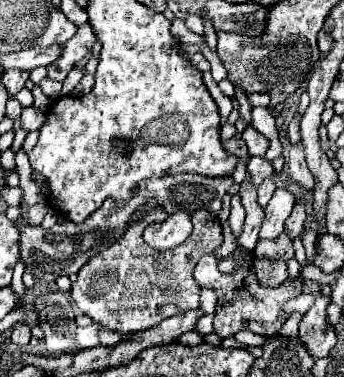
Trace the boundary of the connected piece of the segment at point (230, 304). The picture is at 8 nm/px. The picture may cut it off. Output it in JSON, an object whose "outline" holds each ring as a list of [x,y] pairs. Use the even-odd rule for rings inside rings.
{"outline":[[[236,248],[234,258],[238,260],[240,268],[226,276],[218,272],[218,258],[214,254],[206,254],[200,258],[200,262],[196,264],[194,270],[194,278],[202,288],[214,288],[218,294],[218,304],[216,304],[216,318],[214,318],[214,332],[220,338],[226,336],[234,336],[240,330],[250,330],[256,332],[260,336],[274,336],[278,334],[278,330],[282,328],[282,324],[286,322],[284,310],[282,306],[286,304],[286,300],[298,296],[302,292],[304,282],[300,278],[288,278],[284,284],[280,284],[278,288],[264,288],[258,284],[254,270],[250,268],[254,258],[252,254],[246,254],[242,248]]]}

